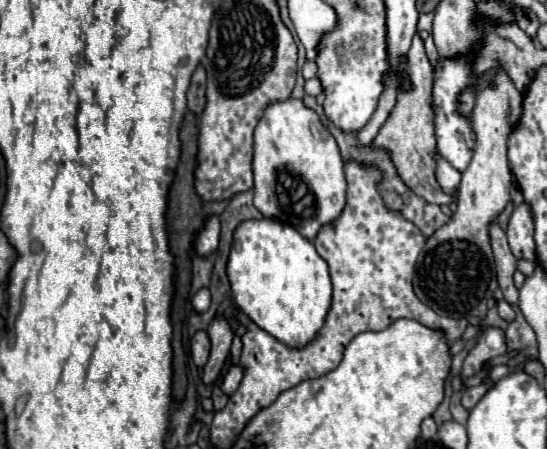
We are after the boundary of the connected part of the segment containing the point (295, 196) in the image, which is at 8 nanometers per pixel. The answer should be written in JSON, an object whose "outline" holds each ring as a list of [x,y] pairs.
{"outline":[[[289,98],[285,102],[275,102],[267,106],[263,118],[255,128],[255,154],[253,154],[253,174],[255,174],[255,188],[253,188],[253,204],[265,218],[275,218],[279,222],[287,222],[295,226],[299,234],[307,240],[315,240],[319,230],[339,218],[345,206],[345,172],[343,160],[339,156],[339,148],[333,136],[323,128],[319,116],[305,108],[301,100]]]}

